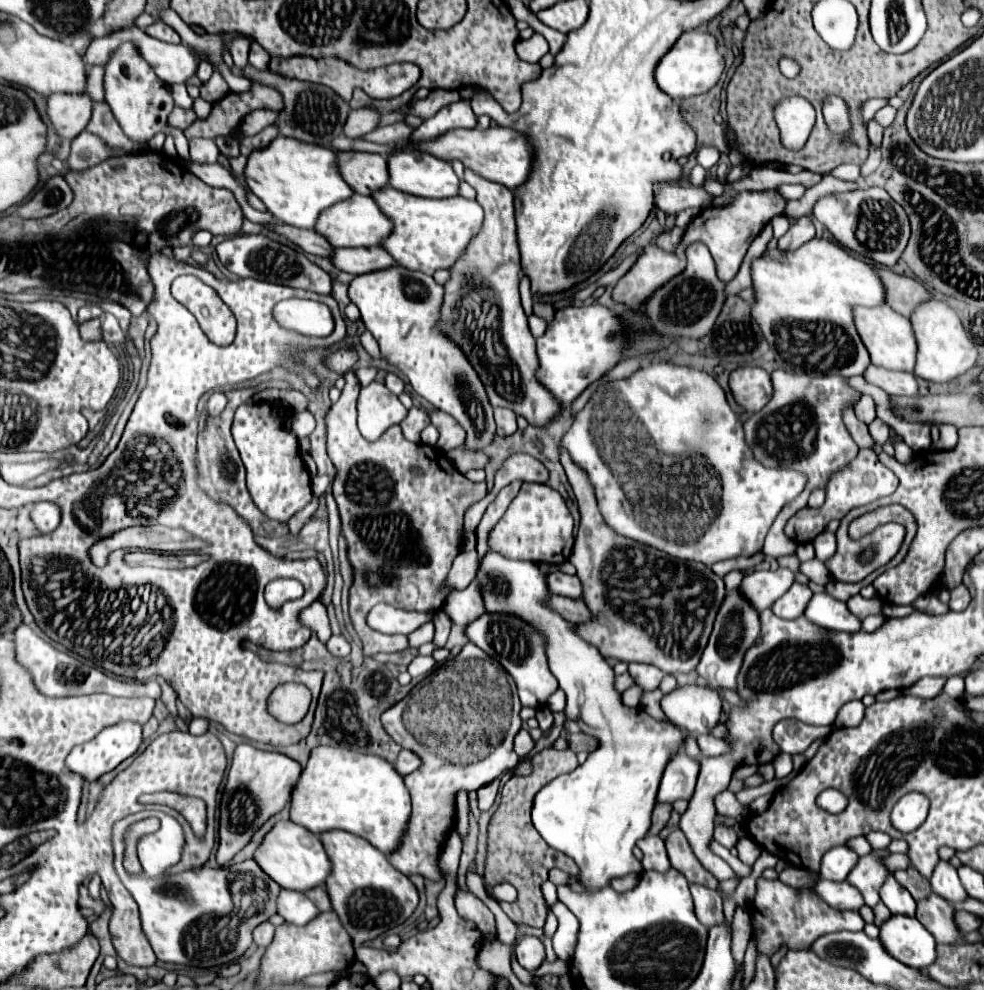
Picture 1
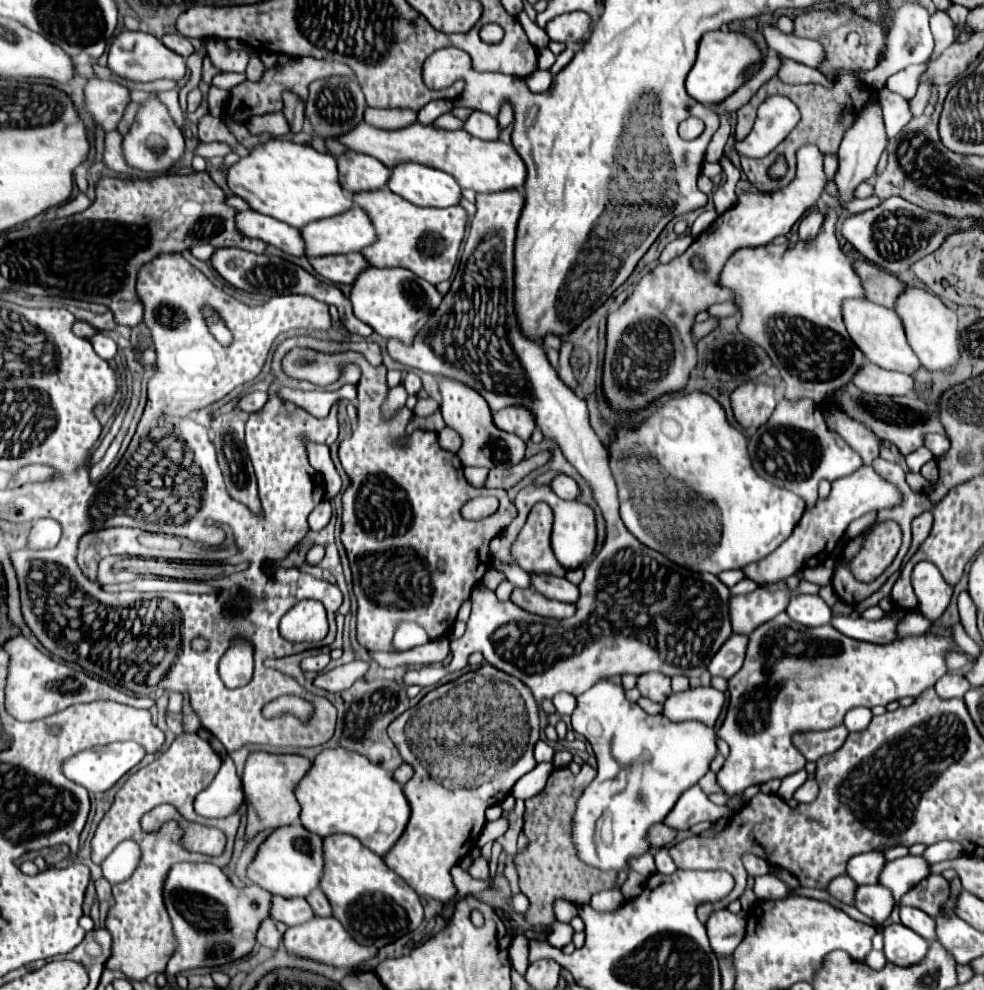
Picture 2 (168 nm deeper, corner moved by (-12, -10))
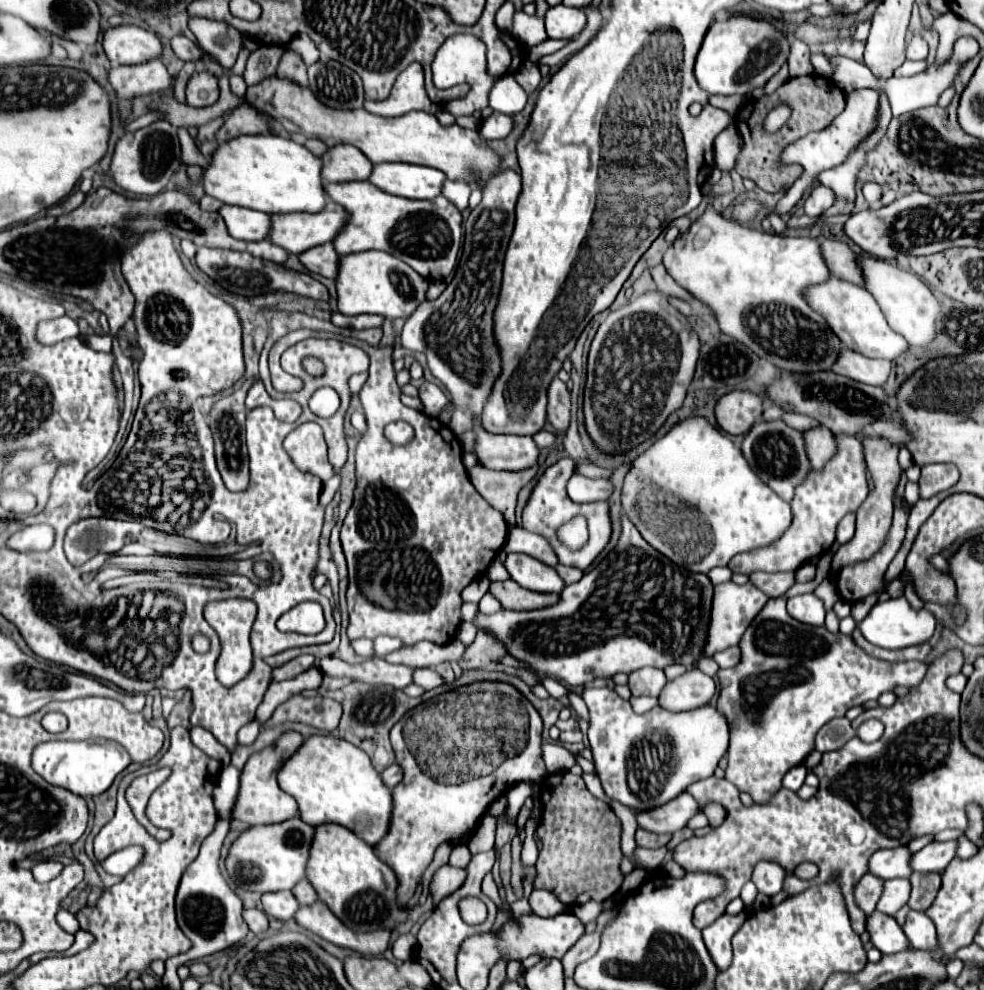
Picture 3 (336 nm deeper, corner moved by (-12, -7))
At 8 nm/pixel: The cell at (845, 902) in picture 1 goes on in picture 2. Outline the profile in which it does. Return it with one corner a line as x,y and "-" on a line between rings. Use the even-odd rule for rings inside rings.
858,886
854,892
854,906
870,916
872,920
876,920
878,924
882,924
892,908
894,908
894,900
890,898
890,890
886,890
884,886

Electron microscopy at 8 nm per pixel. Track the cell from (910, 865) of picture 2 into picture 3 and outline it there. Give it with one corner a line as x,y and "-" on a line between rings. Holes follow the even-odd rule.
934,841
930,845
926,845
924,849
920,849
918,853
914,853
912,857
912,869
914,871
944,871
944,867
954,859
956,855
956,841

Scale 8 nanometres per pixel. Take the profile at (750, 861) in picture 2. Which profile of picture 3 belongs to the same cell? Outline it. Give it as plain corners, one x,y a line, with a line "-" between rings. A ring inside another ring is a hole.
760,861
752,873
752,881
758,887
760,893
774,897
776,893
780,893
782,889
782,867
778,867
778,863
770,863
770,861

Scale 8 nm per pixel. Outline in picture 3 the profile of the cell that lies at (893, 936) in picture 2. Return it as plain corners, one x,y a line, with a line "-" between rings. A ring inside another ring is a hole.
874,911
866,919
866,931
870,933
870,941
874,943
874,947
884,955
906,951
908,947
908,939
896,919
880,911

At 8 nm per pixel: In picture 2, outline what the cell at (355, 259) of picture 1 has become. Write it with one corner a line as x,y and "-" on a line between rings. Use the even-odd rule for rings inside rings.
338,254
310,258
314,270
334,284
354,284
354,280
370,268
370,262
362,254

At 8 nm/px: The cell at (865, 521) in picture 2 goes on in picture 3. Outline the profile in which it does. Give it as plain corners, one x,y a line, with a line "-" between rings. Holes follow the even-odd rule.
782,415
782,421
786,423
786,425
790,425
792,429
798,429
798,431
802,431
804,427
812,427
814,423
816,423
816,419
806,419
804,415

